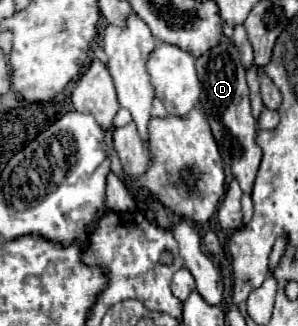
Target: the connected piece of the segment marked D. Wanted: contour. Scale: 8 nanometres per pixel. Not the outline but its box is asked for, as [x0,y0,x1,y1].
[196,38,262,194]

